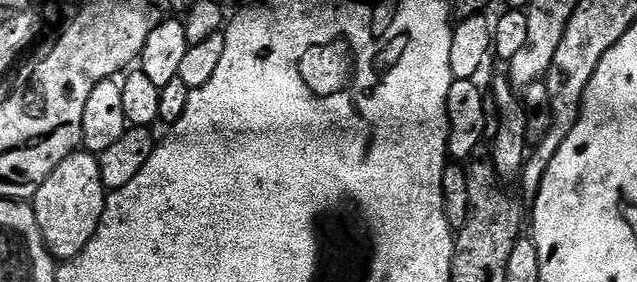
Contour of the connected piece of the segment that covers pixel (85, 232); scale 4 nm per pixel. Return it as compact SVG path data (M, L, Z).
M89 152L70 154L41 182L32 195L36 224L46 242L46 250L55 260L76 257L92 240L106 211L107 189L100 176L98 158Z

